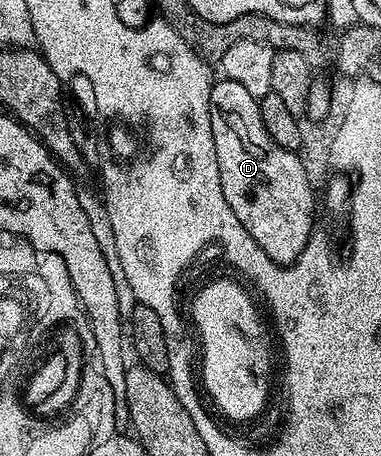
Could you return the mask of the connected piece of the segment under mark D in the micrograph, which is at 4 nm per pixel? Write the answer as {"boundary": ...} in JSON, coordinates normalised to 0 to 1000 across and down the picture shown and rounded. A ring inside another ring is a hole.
{"boundary":[[[562,175],[549,241],[585,436],[617,463],[617,480],[648,498],[648,515],[701,550],[709,568],[735,581],[769,579],[827,509],[822,406],[798,357],[772,329],[732,322],[701,296],[690,252],[680,252],[677,215],[661,213],[630,182]]]}

